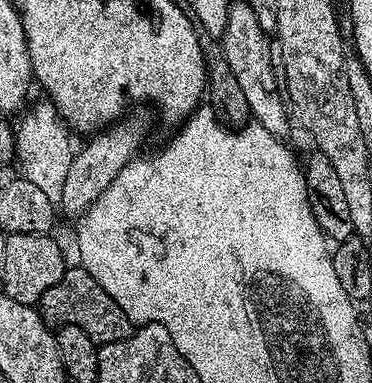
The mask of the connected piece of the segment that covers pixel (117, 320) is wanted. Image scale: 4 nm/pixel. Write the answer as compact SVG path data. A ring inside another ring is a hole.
M80 266L66 267L63 278L59 278L51 290L41 295L39 311L50 326L66 324L87 330L98 346L125 340L135 331L133 321L127 318L127 314L123 314L119 302L115 302L115 298L111 298L111 294L107 294L107 290L103 290L103 286L99 286L99 282L95 282L95 278L91 278L91 274L87 274L87 270Z

